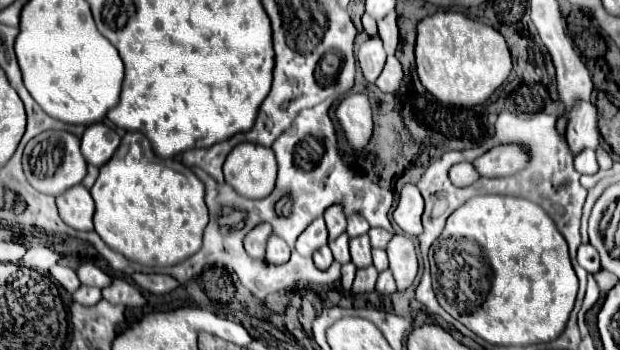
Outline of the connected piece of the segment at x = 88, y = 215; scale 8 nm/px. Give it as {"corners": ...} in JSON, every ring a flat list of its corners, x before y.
{"corners":[[75,185,75,187,67,189,65,193,61,193,57,197,57,207,59,207,61,219,69,227,73,227,77,231,91,231,93,229,95,205,93,205,89,189,85,189,83,185]]}

